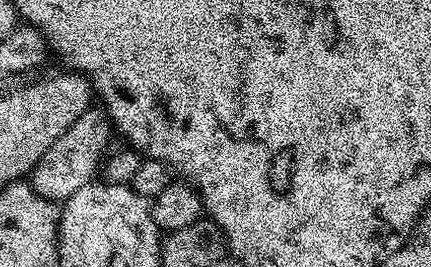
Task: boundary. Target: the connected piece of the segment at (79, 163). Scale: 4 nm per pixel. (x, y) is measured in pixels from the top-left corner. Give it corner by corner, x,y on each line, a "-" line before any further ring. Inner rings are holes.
91,107
84,115
80,115
72,126
60,135
38,160
36,168
30,174
30,184
33,189
52,202
67,200
78,187
85,184
86,179
93,179
101,166
108,141
112,137
112,122
98,107

